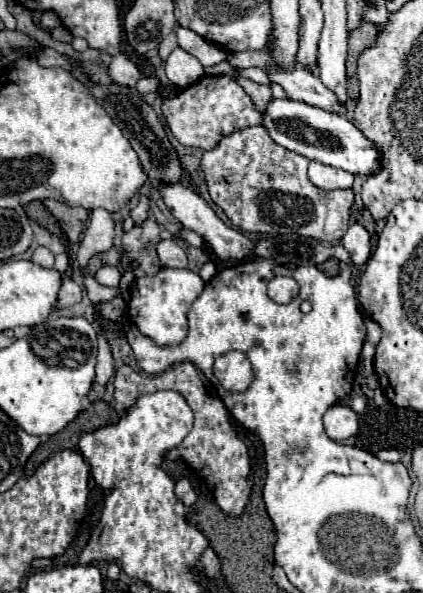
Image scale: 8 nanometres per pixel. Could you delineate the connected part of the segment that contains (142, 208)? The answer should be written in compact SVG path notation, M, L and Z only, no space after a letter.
M139 194L139 202L137 202L137 206L131 210L131 218L133 218L133 222L135 222L137 226L143 224L143 222L149 218L149 198L147 198L147 196Z

